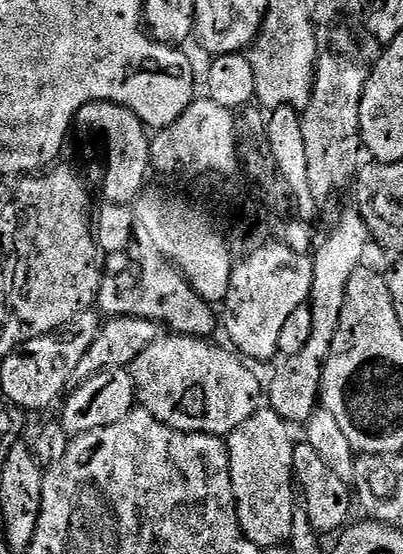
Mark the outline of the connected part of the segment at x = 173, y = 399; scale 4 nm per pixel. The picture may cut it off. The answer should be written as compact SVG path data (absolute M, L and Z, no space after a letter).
M164 334L146 346L130 365L139 407L179 432L201 432L224 438L242 426L261 403L262 380L260 384L239 355L212 342L199 336Z

